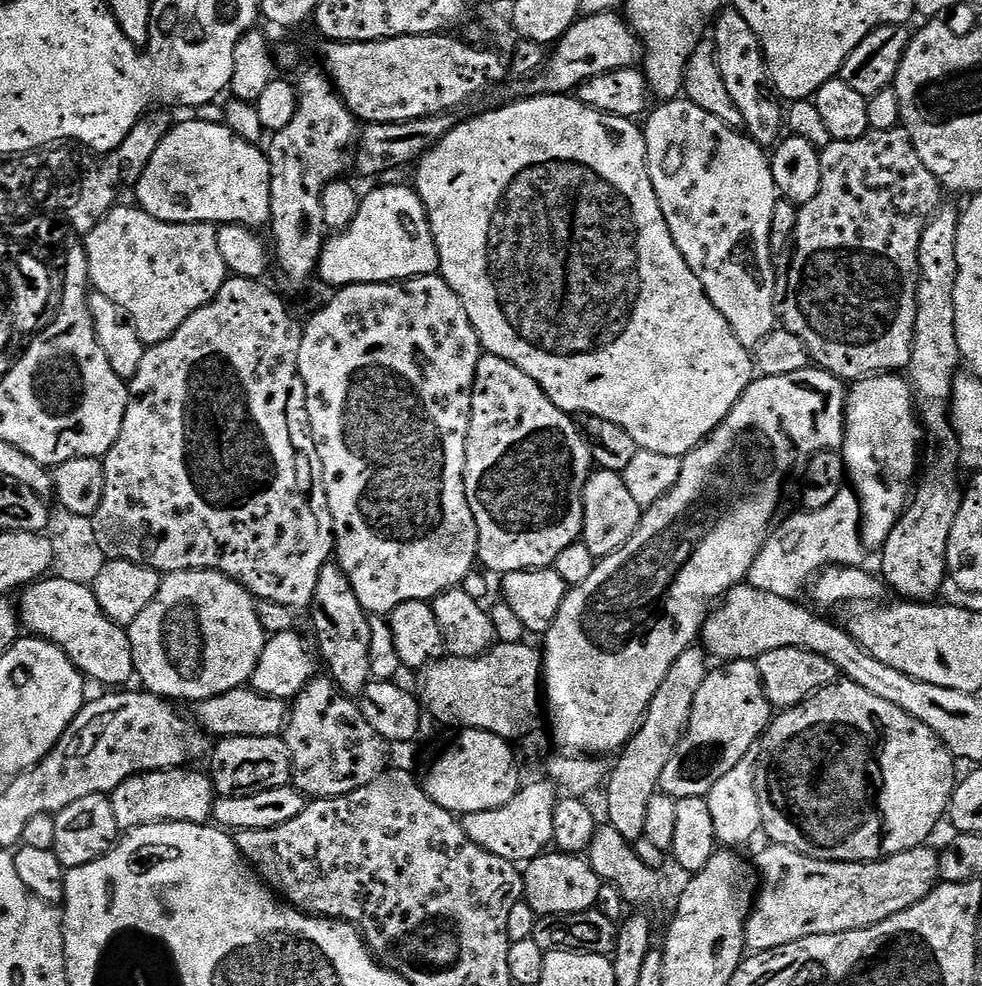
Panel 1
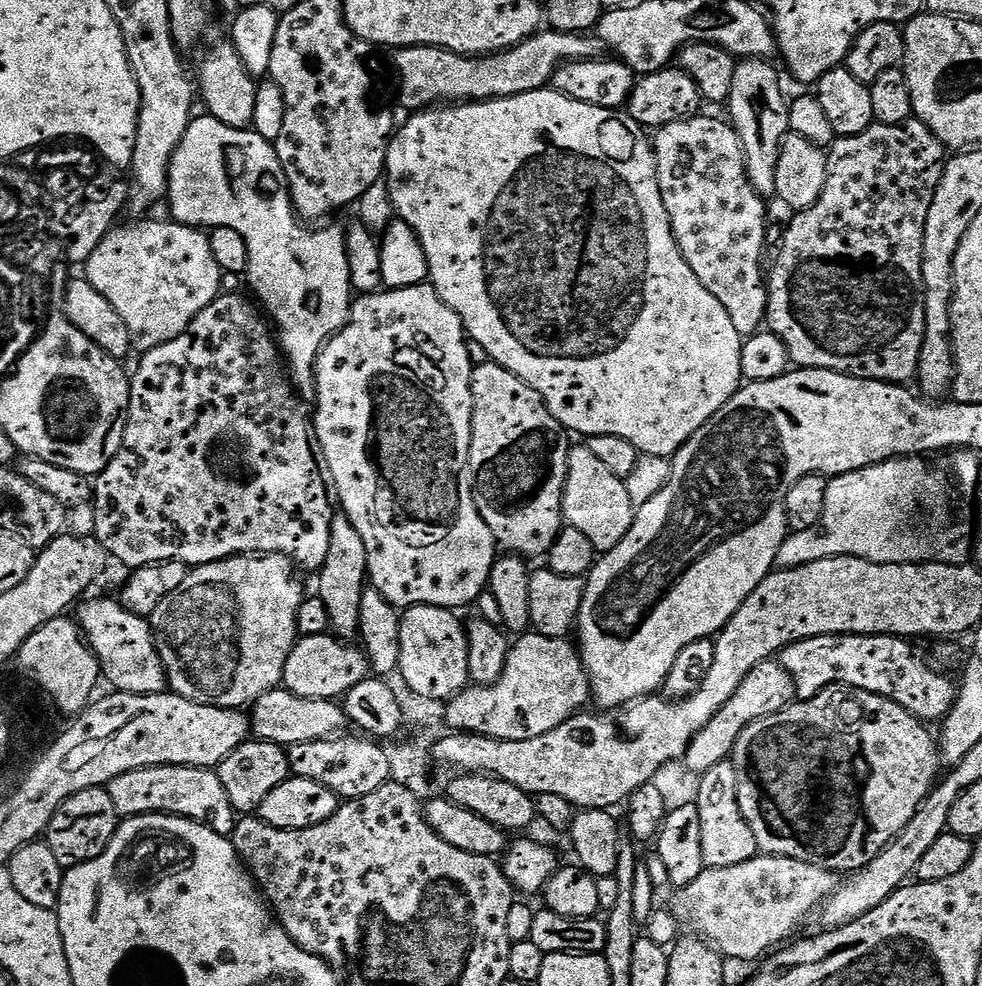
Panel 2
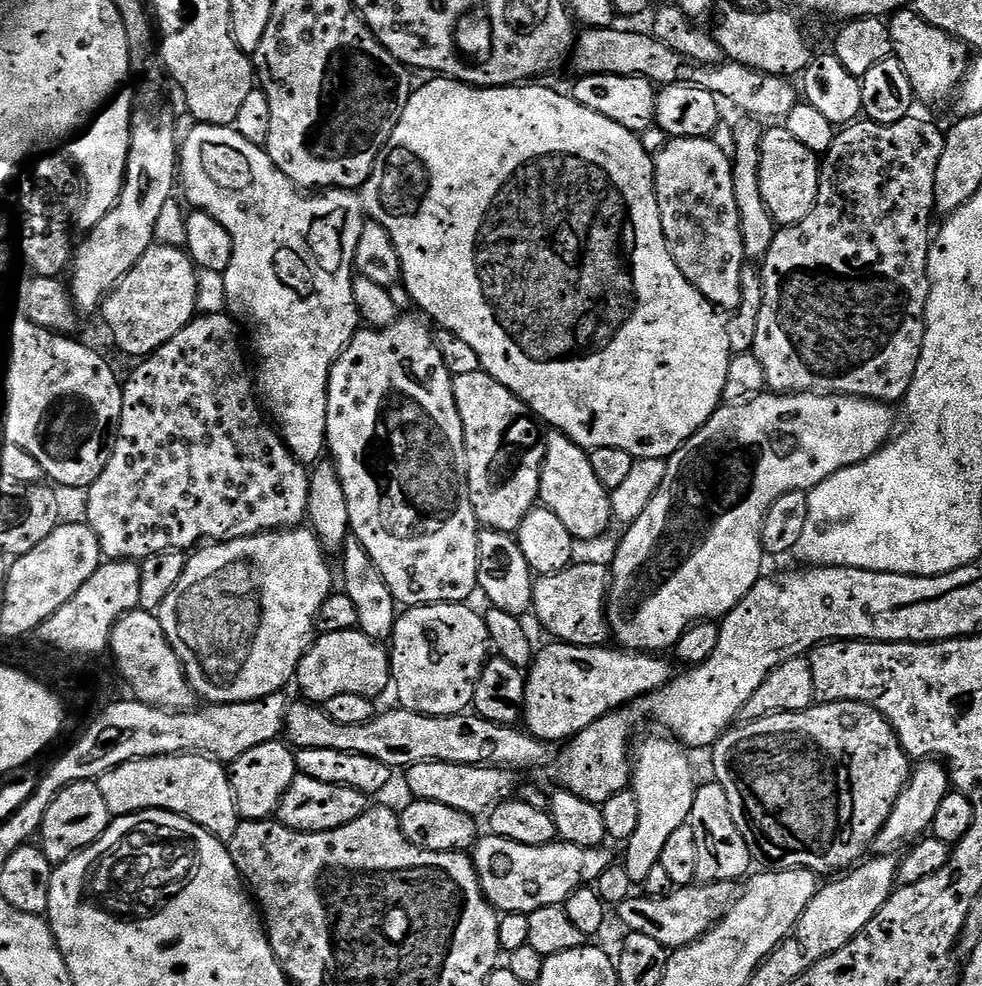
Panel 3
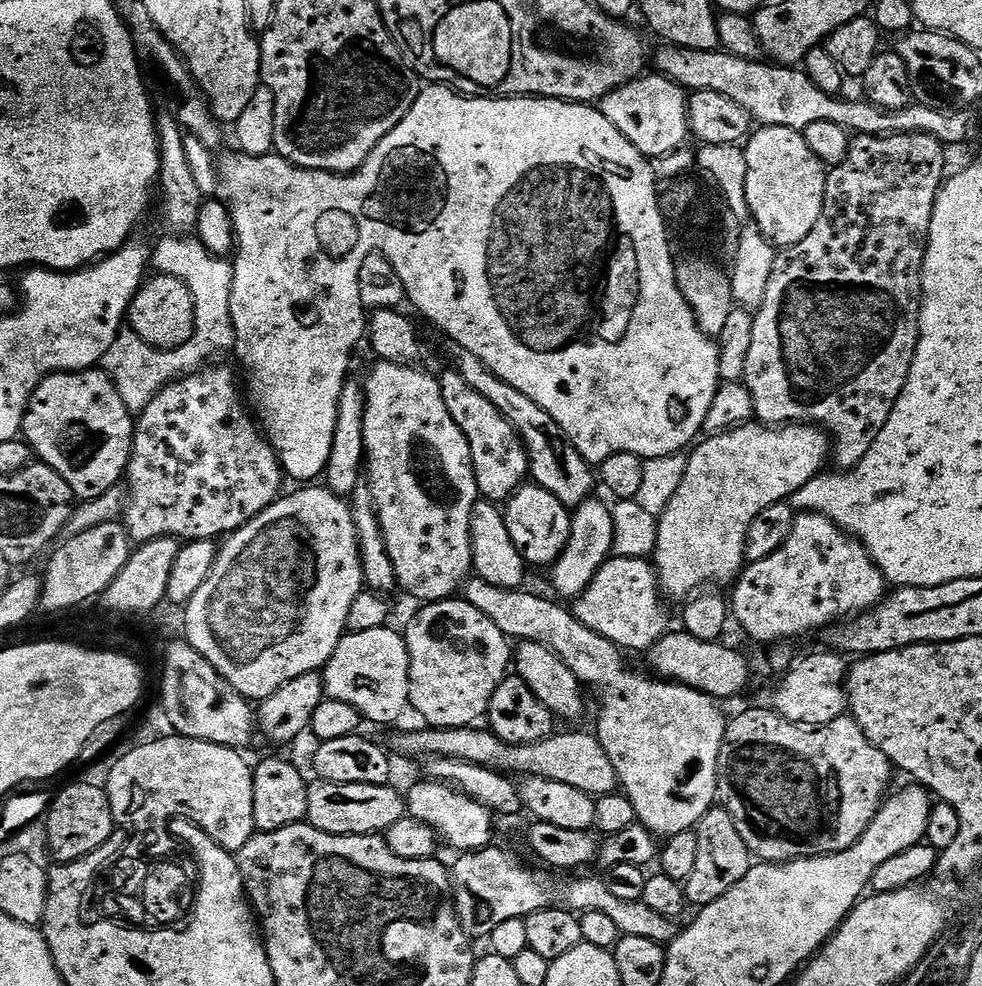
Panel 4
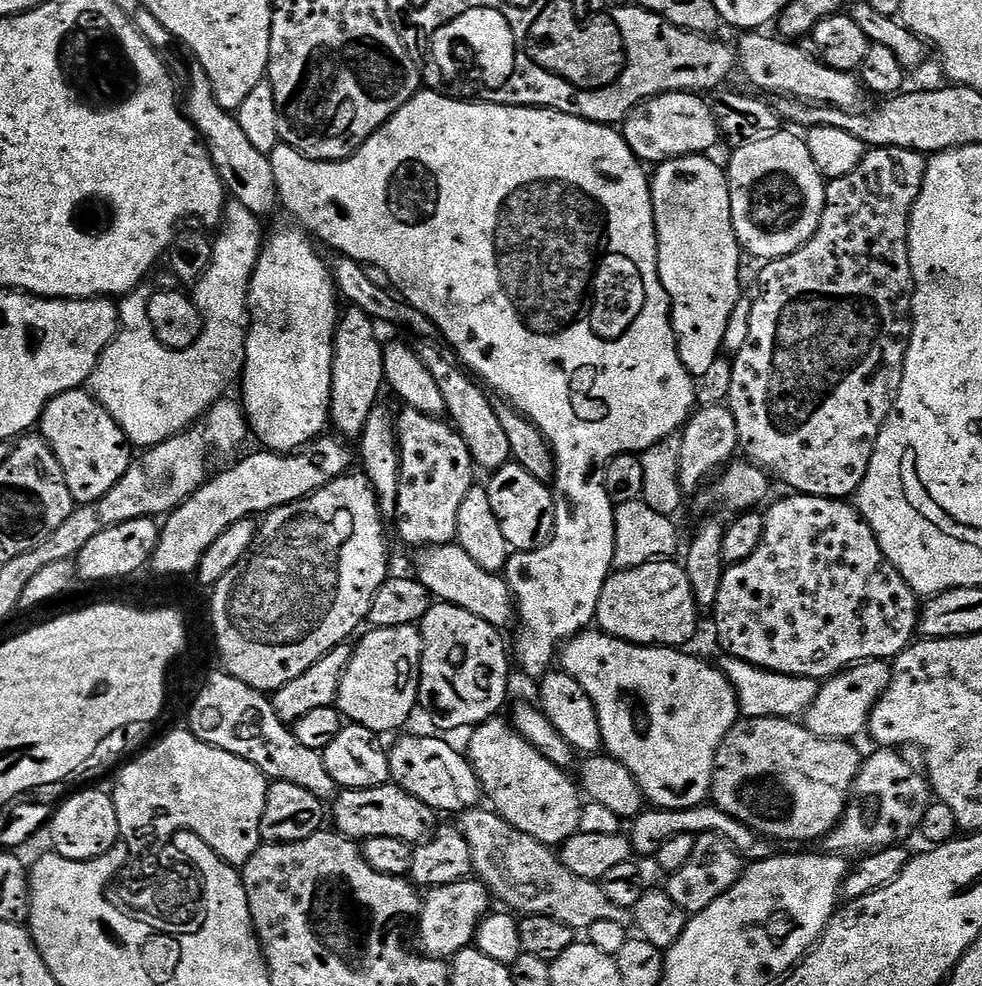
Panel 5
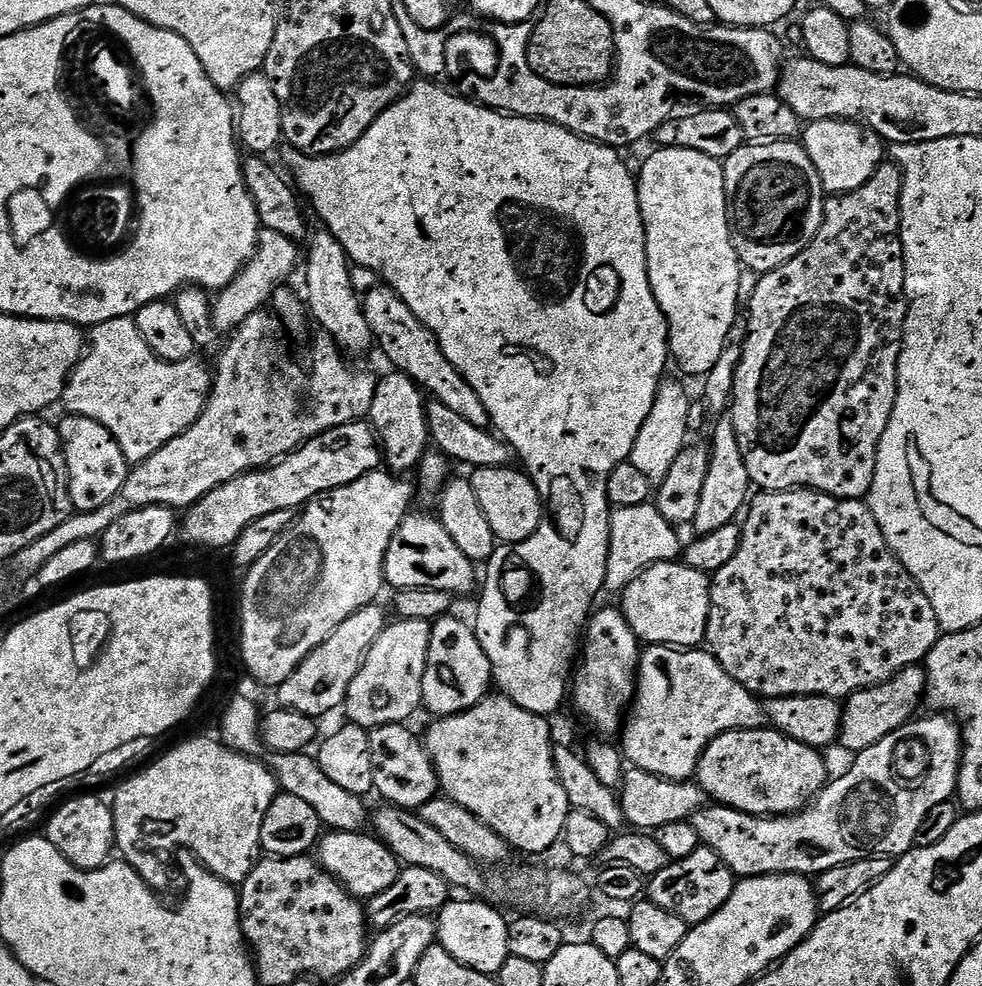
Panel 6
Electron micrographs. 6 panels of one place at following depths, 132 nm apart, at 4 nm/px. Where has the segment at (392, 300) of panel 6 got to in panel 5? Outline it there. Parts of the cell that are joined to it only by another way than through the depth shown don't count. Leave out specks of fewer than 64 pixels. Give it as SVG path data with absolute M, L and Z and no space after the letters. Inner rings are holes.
M424 342L419 345L418 351L438 390L442 390L447 419L466 442L473 465L477 469L485 468L485 473L494 473L512 460L510 441L506 439L506 430L502 430L502 422L498 422L496 404L488 401L489 393L455 359L447 360L436 346L435 343Z

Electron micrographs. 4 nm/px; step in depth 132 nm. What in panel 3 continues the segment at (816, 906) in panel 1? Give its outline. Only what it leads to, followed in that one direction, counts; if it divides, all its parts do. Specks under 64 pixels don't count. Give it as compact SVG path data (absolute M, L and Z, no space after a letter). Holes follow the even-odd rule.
M695 883L686 888L676 888L667 896L636 894L631 900L619 904L618 912L628 932L647 934L649 938L662 942L664 948L675 950L693 944L698 937L710 931L713 924L724 919L734 899L732 890L732 884Z

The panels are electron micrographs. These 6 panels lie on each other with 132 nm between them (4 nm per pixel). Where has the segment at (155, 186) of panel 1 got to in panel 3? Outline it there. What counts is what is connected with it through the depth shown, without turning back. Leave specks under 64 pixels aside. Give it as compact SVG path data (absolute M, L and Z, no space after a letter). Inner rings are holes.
M197 123L195 125L196 129L193 130L192 133L189 134L188 137L183 137L182 147L180 149L180 174L179 179L182 181L182 192L185 192L188 195L188 200L193 209L199 210L201 212L210 213L218 222L222 222L222 226L226 226L226 230L230 230L230 234L234 238L234 258L230 262L230 266L227 270L222 273L224 278L224 287L228 289L228 295L231 297L233 301L237 300L238 303L241 304L242 307L245 308L246 311L252 315L252 320L254 323L260 327L260 332L264 336L260 336L256 340L256 356L260 359L260 372L258 368L258 388L262 393L263 399L267 401L269 400L269 404L266 404L267 411L270 413L271 419L275 421L278 425L278 431L281 436L284 437L284 441L287 444L288 448L291 449L292 453L296 458L300 461L301 464L305 466L312 466L317 463L321 459L320 456L325 454L326 449L328 448L328 421L329 421L329 380L332 374L332 367L336 364L336 359L343 354L346 349L348 349L348 343L351 342L352 339L356 336L357 332L361 331L362 328L362 317L360 314L360 307L356 304L356 298L354 296L354 290L356 286L356 281L354 279L354 268L351 263L344 264L344 260L351 261L354 256L353 249L351 247L344 248L344 211L348 208L348 196L349 193L344 190L320 190L315 194L309 194L307 191L301 190L297 188L294 182L290 182L290 178L286 174L282 174L282 170L270 159L267 151L261 145L255 144L254 142L250 142L250 138L246 138L242 134L238 134L236 132L235 127L225 126L223 124L201 124Z

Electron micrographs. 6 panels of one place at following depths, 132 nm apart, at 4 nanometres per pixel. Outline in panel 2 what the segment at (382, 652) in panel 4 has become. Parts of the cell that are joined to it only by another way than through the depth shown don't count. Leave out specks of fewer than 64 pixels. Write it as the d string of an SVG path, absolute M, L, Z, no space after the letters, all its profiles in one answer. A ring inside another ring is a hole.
M332 634L300 636L286 658L283 687L302 698L336 700L343 698L358 682L369 679L368 659L359 647L349 646Z

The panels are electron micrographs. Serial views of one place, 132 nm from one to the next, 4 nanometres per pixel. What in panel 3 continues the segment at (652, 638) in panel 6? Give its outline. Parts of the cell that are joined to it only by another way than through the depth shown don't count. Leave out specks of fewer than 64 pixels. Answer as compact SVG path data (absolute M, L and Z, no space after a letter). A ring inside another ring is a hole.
M573 562L566 570L539 577L532 586L532 612L549 632L549 637L562 644L598 648L609 643L608 594L612 574L607 563L579 564Z

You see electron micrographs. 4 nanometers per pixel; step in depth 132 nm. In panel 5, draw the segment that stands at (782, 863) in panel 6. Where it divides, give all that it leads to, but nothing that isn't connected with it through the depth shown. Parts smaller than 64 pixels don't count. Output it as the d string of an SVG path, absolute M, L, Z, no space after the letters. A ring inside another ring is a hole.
M876 750L876 753L872 757L865 759L860 765L860 773L857 774L856 780L852 784L852 794L848 798L848 805L844 810L838 823L834 825L831 832L824 837L822 844L829 853L832 854L849 854L848 852L856 852L855 854L867 854L870 852L876 851L878 848L890 848L896 845L899 845L901 842L904 842L904 839L907 838L911 832L915 833L920 827L922 822L922 814L926 814L930 803L930 785L926 779L925 773L923 771L916 772L916 768L908 760L903 760L901 753L896 750ZM708 802L698 805L697 808L683 808L682 810L652 806L635 817L631 824L632 851L637 857L655 857L656 852L662 846L662 842L666 842L666 838L674 838L674 834L690 834L697 837L701 832L712 832L714 835L720 836L748 862L765 860L767 856L773 855L774 852L773 845L760 833L754 831L750 826L738 822L738 818L726 814L721 808Z

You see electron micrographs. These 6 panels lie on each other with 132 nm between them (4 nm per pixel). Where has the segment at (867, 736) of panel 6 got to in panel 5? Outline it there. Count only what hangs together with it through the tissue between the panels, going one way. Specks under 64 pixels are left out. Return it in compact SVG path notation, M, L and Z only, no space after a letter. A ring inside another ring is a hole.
M865 660L863 664L853 664L821 683L818 698L810 702L802 717L804 727L818 738L855 741L855 736L867 729L870 714L891 680L892 665L887 660Z

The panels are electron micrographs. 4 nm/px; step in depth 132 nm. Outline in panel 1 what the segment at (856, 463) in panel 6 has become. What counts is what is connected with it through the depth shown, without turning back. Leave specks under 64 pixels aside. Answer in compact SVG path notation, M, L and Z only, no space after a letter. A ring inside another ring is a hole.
M897 126L890 130L868 131L857 140L833 140L826 145L820 154L822 162L822 186L818 186L818 194L810 198L810 202L799 205L798 226L794 226L794 238L788 245L788 251L782 262L776 264L776 314L779 323L790 334L798 334L806 346L811 363L818 368L832 372L845 382L863 380L873 374L896 374L907 369L912 353L912 343L916 333L916 295L918 294L918 246L922 242L922 234L936 209L941 207L942 189L940 184L926 170L925 163L914 150L912 139L903 127Z

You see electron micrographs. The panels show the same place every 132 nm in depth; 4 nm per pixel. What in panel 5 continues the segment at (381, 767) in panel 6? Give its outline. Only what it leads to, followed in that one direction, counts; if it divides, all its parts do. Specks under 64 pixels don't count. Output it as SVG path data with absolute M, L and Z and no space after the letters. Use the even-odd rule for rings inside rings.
M404 736L393 748L389 747L387 753L391 783L406 790L406 794L418 798L418 802L430 806L436 813L459 814L481 807L480 779L461 749L459 752L454 745L436 736Z

